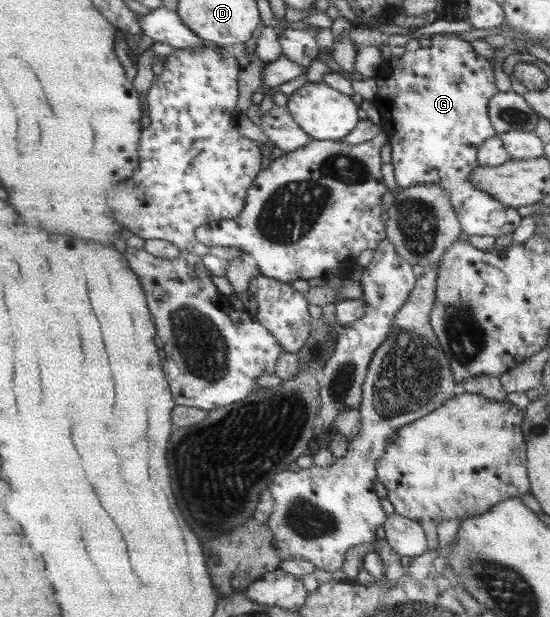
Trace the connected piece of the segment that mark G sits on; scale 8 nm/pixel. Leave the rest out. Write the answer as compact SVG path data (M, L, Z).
M437 33L430 37L429 47L405 51L400 58L392 56L385 61L375 79L378 85L375 104L382 117L384 132L389 136L397 186L405 189L438 183L444 187L450 193L463 231L470 236L496 238L518 230L522 224L518 210L480 190L471 179L471 174L479 167L480 147L499 134L489 115L490 101L500 92L492 64L456 33Z

